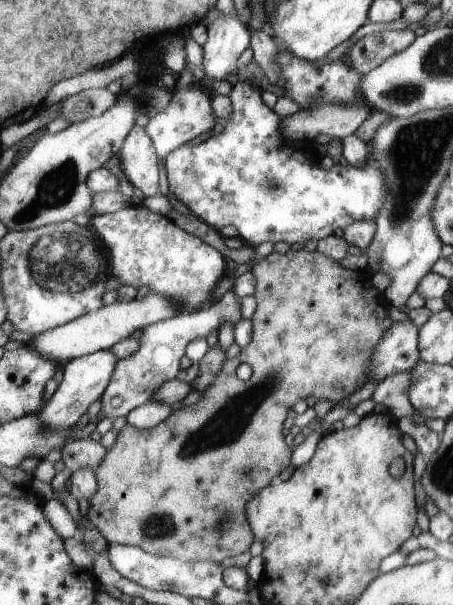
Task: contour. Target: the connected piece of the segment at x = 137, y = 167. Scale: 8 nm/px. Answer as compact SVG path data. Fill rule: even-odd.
M134 125L116 154L124 175L143 191L145 198L162 195L158 189L158 155L152 142L146 129Z

